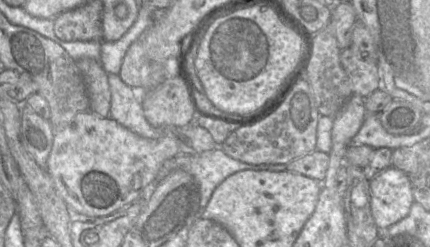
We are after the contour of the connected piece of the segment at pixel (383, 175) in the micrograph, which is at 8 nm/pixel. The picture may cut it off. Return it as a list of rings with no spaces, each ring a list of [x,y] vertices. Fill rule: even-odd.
[[[390,166],[369,180],[371,213],[379,229],[387,229],[405,218],[414,203],[407,175]]]

